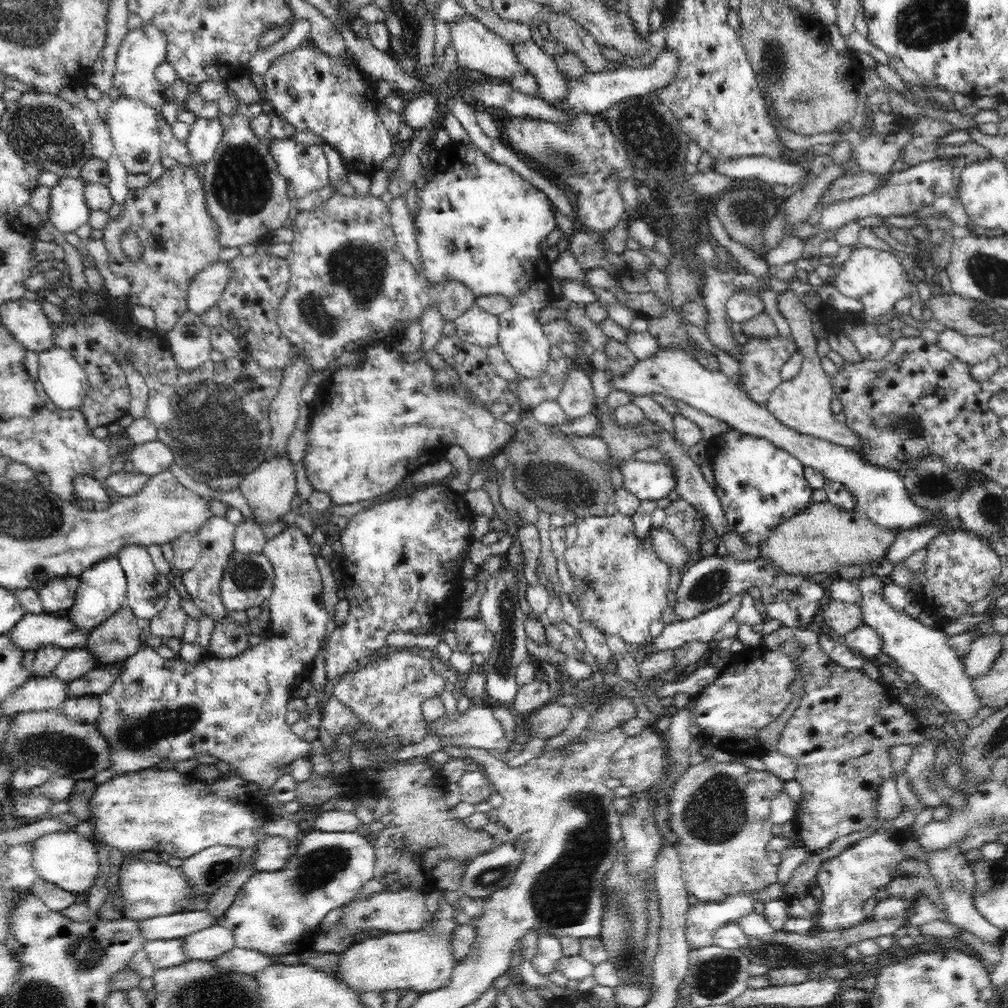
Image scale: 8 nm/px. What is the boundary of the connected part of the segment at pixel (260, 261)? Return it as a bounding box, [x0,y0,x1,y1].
[216,252,295,370]

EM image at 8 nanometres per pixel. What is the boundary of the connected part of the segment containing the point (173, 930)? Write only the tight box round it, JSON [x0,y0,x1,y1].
[140,909,217,942]

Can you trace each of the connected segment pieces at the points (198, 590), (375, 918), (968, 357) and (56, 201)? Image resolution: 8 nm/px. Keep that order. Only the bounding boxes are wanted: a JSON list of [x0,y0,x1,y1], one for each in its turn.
[[181,515,236,622],[313,889,430,953],[937,328,1007,365],[49,178,91,232]]

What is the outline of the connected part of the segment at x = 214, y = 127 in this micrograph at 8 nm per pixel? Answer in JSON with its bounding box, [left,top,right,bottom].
[186,117,225,164]

